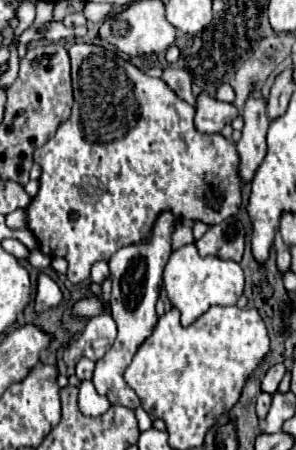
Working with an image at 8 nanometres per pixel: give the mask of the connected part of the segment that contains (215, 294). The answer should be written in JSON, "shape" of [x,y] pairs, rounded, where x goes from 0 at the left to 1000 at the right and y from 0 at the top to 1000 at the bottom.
{"shape":[[[622,544],[581,558],[554,593],[554,642],[574,673],[608,691],[608,718],[635,727],[716,678],[797,678],[818,656],[818,598],[791,580],[757,580],[743,571],[682,571],[655,544]]]}

